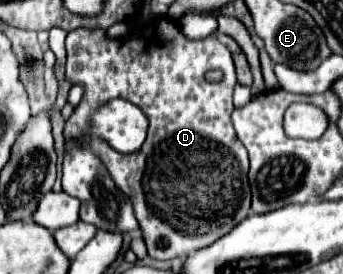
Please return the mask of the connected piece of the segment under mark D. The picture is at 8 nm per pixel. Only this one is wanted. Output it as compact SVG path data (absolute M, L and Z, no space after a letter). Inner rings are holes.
M174 24L174 32L172 34L166 34L162 40L156 40L156 42L146 42L144 44L144 38L142 34L130 34L130 36L120 36L120 38L110 38L106 34L106 30L102 28L78 28L78 30L72 30L68 32L68 38L66 38L66 80L76 86L80 84L84 88L84 96L80 100L80 104L74 108L74 114L68 118L66 126L64 126L64 144L78 144L82 148L88 148L92 154L96 154L102 164L108 168L112 180L116 182L116 186L132 200L134 204L134 214L140 222L140 230L142 230L142 238L148 246L148 254L156 254L156 258L176 258L176 256L188 256L192 254L192 250L198 250L198 248L204 248L208 244L212 244L214 240L218 240L220 236L228 234L236 224L240 224L246 216L248 216L248 210L250 210L250 190L248 190L248 152L246 148L242 146L242 142L236 138L236 132L232 128L232 122L230 122L230 112L232 112L232 90L234 90L234 84L236 84L236 72L234 72L234 62L232 62L232 54L224 48L224 44L218 42L216 34L210 34L206 38L200 38L200 40L190 40L182 34L182 30ZM208 70L220 70L224 74L224 78L220 82L210 82L206 80L206 72ZM114 98L126 98L128 102L136 104L148 118L148 136L146 136L146 142L142 144L142 148L138 152L132 152L132 154L120 154L116 152L114 148L110 148L106 144L106 140L102 138L92 138L90 134L90 128L92 128L92 116L108 102L108 100L114 100ZM148 160L150 160L150 182L148 182L148 202L146 202L146 192L144 192L144 176L148 172Z

